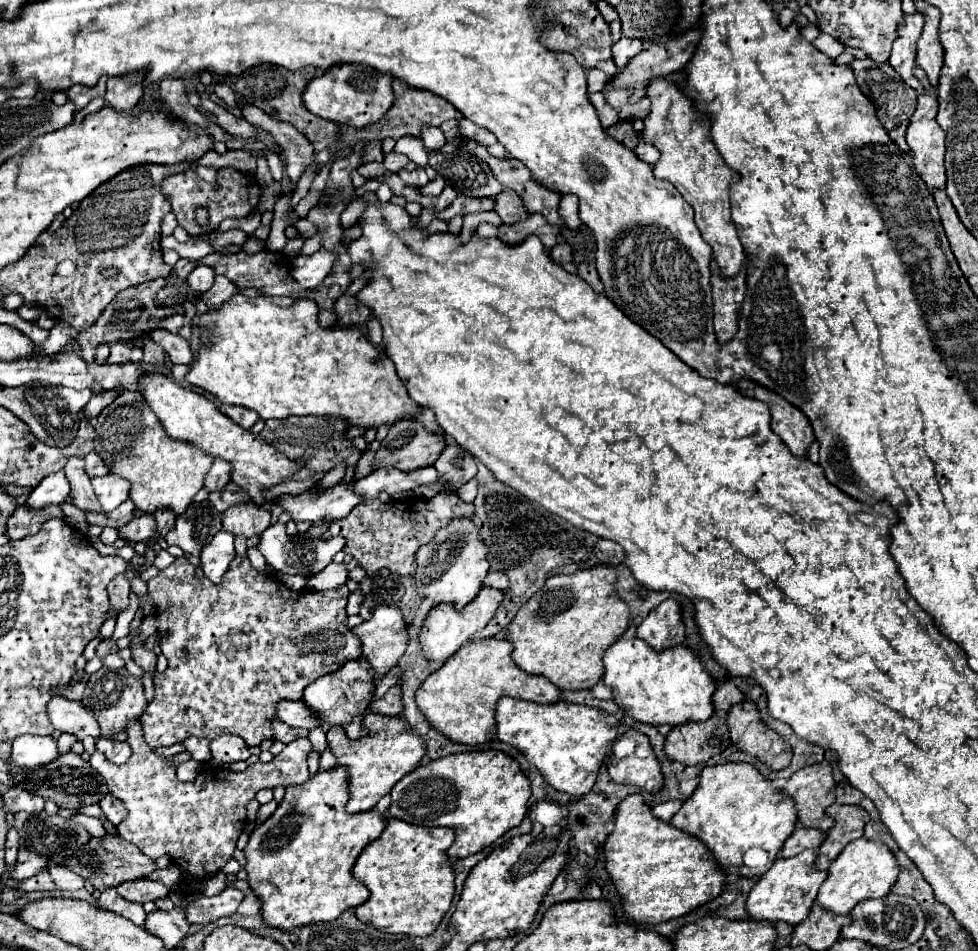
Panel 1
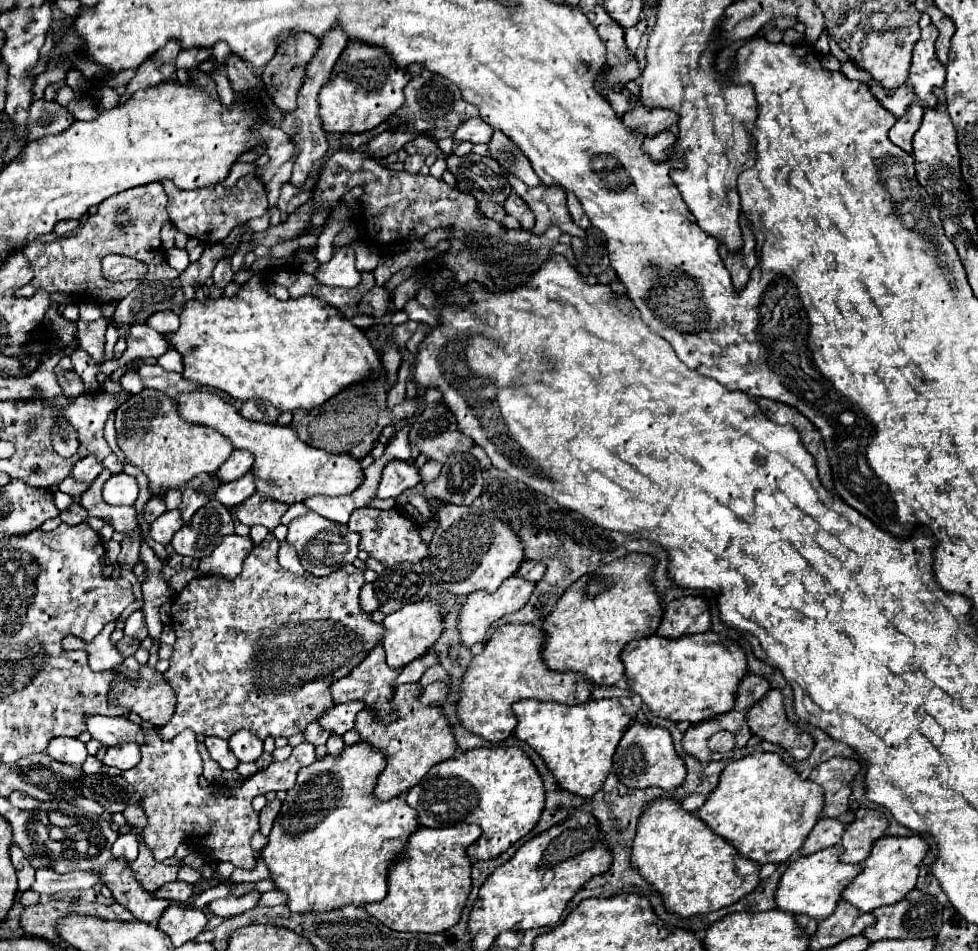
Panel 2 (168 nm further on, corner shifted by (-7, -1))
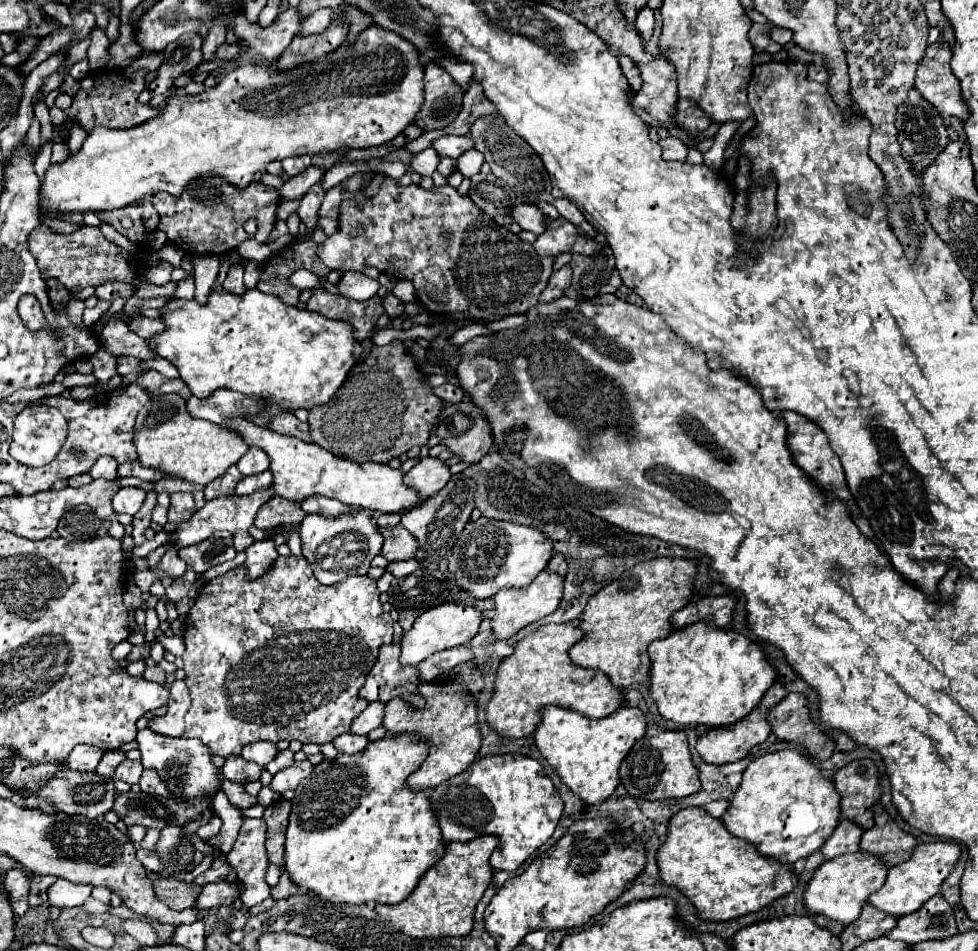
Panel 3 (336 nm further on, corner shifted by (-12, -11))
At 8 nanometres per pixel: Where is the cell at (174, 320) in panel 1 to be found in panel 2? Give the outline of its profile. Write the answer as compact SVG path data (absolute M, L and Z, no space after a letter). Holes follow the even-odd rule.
M155 312L147 318L147 326L155 328L161 334L169 334L175 332L179 326L179 316L173 312Z

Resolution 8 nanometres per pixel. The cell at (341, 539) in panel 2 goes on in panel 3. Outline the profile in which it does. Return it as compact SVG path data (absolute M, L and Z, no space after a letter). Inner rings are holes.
M364 510L356 516L340 516L340 518L322 518L316 514L308 514L300 524L300 540L302 540L302 556L308 560L308 564L314 570L314 576L324 582L340 582L348 574L366 574L370 568L370 558L374 558L384 538L378 534L378 524L374 518Z

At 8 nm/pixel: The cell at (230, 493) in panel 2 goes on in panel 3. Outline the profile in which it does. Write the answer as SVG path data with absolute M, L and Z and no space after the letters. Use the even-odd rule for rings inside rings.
M266 470L266 472L260 472L256 476L246 476L238 482L236 486L236 496L252 496L254 492L258 490L264 490L264 488L270 488L272 484L272 474Z

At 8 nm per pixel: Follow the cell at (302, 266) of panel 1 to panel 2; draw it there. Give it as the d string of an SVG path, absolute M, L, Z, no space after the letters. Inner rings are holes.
M351 246L337 248L327 264L321 264L315 278L325 286L355 288L361 282L361 274L355 268L355 252Z

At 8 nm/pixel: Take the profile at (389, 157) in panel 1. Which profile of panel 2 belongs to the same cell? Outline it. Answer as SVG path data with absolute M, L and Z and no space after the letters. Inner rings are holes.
M413 154L413 156L407 156L407 160L405 160L405 172L409 172L409 174L417 174L419 170L421 170L421 166L425 164L425 156L421 156L421 154Z

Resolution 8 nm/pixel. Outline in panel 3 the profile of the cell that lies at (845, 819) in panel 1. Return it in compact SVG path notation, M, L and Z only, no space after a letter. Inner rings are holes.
M880 810L876 816L876 824L862 834L860 850L878 856L888 868L908 860L912 848L916 846L916 838L904 832L890 816Z

